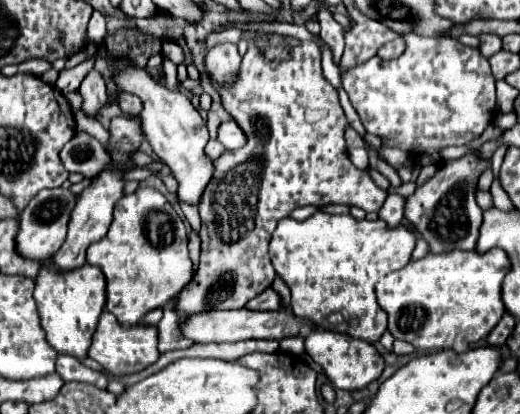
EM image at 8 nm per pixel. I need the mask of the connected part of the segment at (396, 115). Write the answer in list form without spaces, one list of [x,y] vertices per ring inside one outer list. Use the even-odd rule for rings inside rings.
[[[412,33],[402,57],[392,61],[372,57],[370,61],[344,73],[342,85],[368,133],[382,137],[382,145],[386,147],[396,147],[410,155],[428,155],[434,165],[442,161],[440,151],[444,147],[466,145],[472,139],[478,139],[496,115],[496,87],[488,59],[482,57],[478,49],[466,47],[450,37],[434,39]]]

